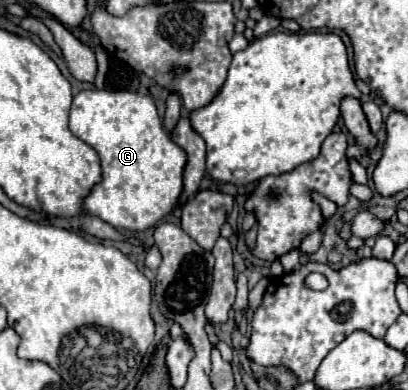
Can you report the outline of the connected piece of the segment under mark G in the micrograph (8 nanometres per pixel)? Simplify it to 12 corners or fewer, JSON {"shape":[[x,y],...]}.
{"shape":[[83,90],[69,128],[101,158],[89,214],[181,216],[187,154],[149,96]]}

